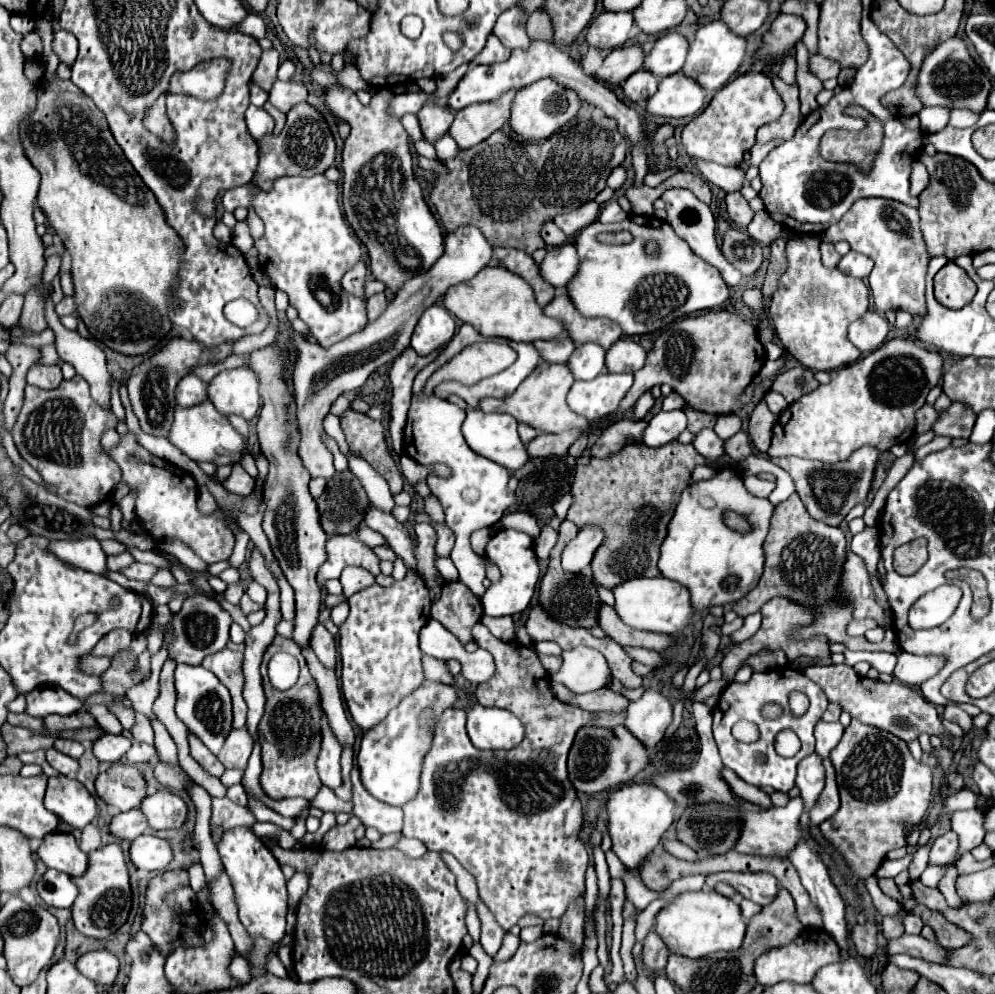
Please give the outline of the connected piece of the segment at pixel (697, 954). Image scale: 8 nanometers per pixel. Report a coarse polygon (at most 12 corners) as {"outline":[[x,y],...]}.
{"outline":[[715,890],[683,892],[655,916],[669,952],[735,950],[747,922]]}

